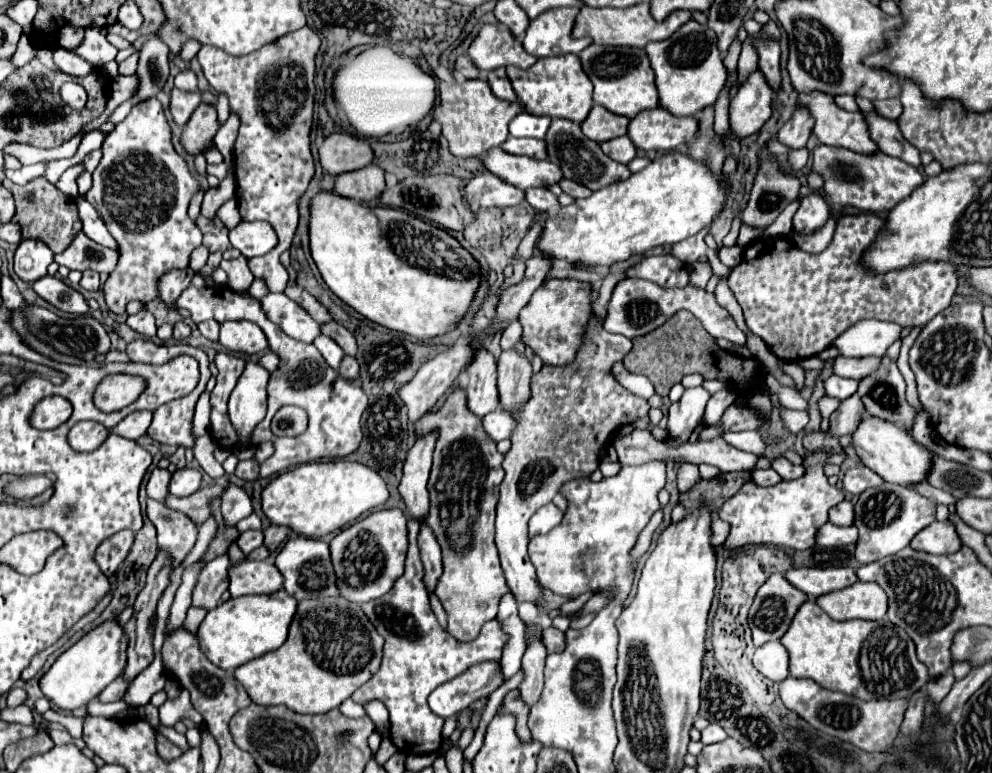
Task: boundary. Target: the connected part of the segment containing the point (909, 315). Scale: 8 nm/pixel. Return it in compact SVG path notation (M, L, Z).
M872 212L842 214L838 218L832 244L828 244L828 248L820 254L806 254L804 250L794 248L794 244L788 238L780 236L760 238L754 244L746 246L742 262L730 272L728 286L744 310L748 328L756 336L760 336L780 360L796 362L828 350L844 330L848 330L852 324L864 318L888 320L900 326L928 324L932 316L950 306L958 284L958 268L954 264L924 260L924 264L910 264L908 268L892 270L886 274L872 272L864 266L862 256L866 248L870 248L878 240L884 226L886 220Z

